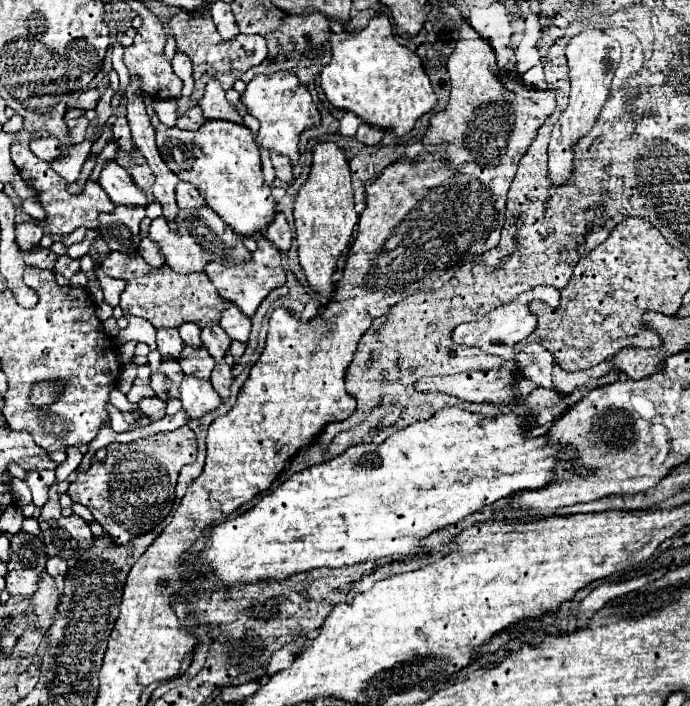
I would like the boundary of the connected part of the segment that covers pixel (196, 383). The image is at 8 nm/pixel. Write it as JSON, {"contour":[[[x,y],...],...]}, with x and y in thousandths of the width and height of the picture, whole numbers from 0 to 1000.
{"contour":[[[267,534],[261,545],[261,568],[272,593],[290,593],[299,585],[316,579],[322,571],[307,542],[290,540],[284,534]]]}

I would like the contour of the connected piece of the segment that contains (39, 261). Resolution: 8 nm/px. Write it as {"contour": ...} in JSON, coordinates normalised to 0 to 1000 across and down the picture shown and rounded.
{"contour":[[[52,350],[41,358],[32,358],[35,361],[35,370],[38,375],[46,375],[46,378],[55,378],[55,381],[78,381],[81,375],[81,367],[84,361],[81,358],[72,358],[72,353],[61,353],[61,350]]]}

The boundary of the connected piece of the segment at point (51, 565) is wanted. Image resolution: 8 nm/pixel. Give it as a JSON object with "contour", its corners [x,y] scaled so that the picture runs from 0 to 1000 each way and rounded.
{"contour":[[[74,789],[67,795],[68,812],[78,820],[84,836],[90,840],[93,834],[94,814],[99,813],[99,799],[88,789]]]}

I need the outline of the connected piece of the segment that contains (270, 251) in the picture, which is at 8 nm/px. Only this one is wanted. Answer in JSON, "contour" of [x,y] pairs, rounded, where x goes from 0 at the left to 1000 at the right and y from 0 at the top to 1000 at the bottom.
{"contour":[[[371,333],[371,341],[374,341],[374,353],[365,358],[365,370],[359,370],[354,375],[342,375],[342,378],[330,378],[330,381],[319,373],[301,373],[299,375],[299,390],[304,392],[307,404],[316,409],[322,424],[345,432],[345,438],[359,449],[365,449],[371,443],[380,424],[394,409],[409,407],[414,401],[414,387],[412,387],[412,378],[409,378],[406,356],[380,333]]]}

